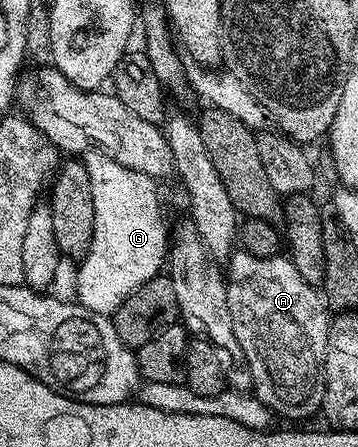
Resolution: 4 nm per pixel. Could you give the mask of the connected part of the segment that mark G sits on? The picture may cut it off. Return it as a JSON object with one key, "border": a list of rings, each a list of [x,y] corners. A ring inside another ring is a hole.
{"border":[[[96,149],[84,152],[83,162],[95,201],[95,225],[91,249],[77,268],[76,302],[100,315],[112,316],[139,285],[162,274],[171,235],[165,232],[165,219],[161,216],[158,180],[135,169],[127,169],[104,151]]]}

